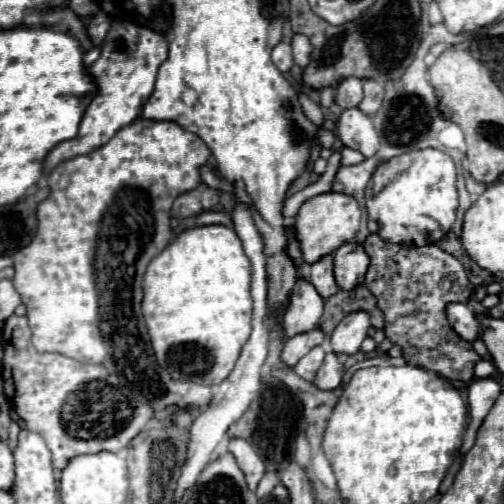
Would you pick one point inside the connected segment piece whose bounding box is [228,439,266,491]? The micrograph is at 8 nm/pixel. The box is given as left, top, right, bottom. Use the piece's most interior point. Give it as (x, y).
(251, 464)

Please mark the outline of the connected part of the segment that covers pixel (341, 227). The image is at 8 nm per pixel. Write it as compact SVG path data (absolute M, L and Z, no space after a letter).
M322 193L316 197L310 197L302 203L298 215L292 221L292 235L300 243L302 259L306 263L316 263L320 257L334 253L342 243L352 241L360 225L360 207L354 201L354 197L344 193Z

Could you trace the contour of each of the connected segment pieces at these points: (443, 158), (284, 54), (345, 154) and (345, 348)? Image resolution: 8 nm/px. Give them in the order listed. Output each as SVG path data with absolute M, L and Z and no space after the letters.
M414 149L382 163L366 187L368 217L380 225L380 237L404 245L438 243L456 219L456 167L440 149Z
M278 43L278 45L274 47L274 51L272 51L272 63L274 63L282 73L290 71L292 65L294 65L294 61L292 61L292 47L290 47L288 43Z
M350 147L342 149L342 165L358 165L362 161L364 161L364 155L358 153L356 149L350 149Z
M360 311L360 313L346 315L330 335L332 351L336 355L340 355L340 353L346 353L346 355L358 353L362 341L368 335L368 327L370 327L368 313Z

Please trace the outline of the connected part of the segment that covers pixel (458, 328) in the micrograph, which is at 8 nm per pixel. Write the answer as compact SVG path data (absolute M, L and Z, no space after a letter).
M454 303L446 307L446 317L450 317L452 329L466 341L474 341L480 337L480 323L476 319L476 313L464 305L464 303Z

